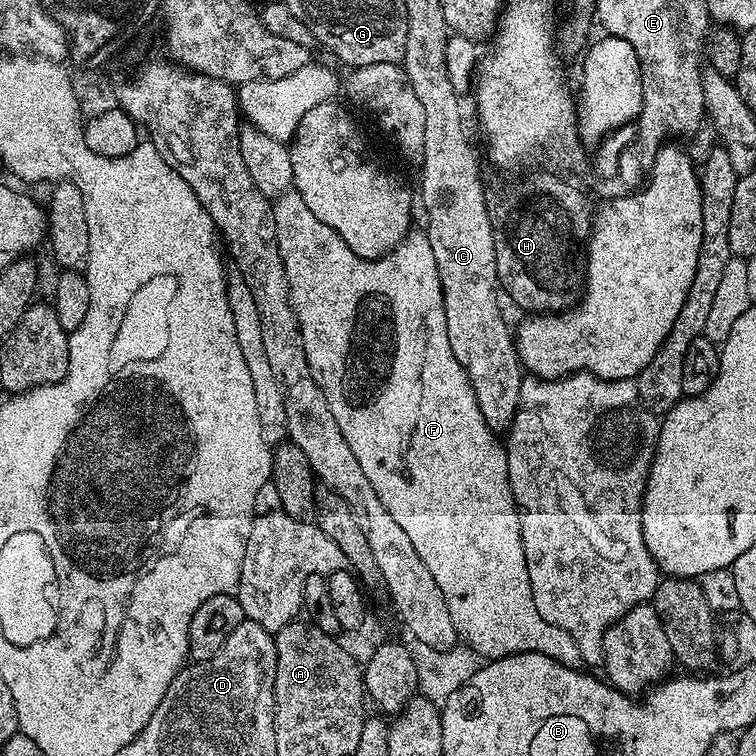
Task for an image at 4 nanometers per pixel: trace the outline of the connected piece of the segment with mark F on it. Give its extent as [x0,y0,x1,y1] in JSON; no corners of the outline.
[272,190,581,668]

